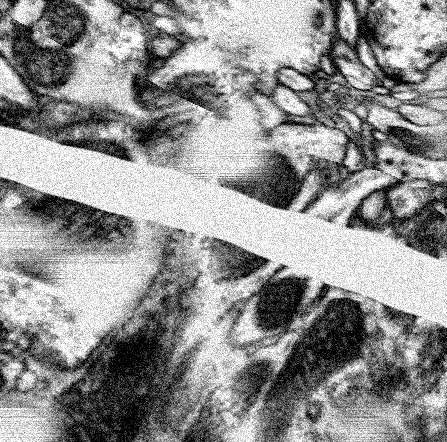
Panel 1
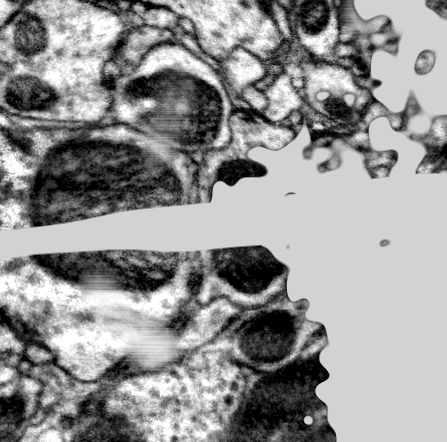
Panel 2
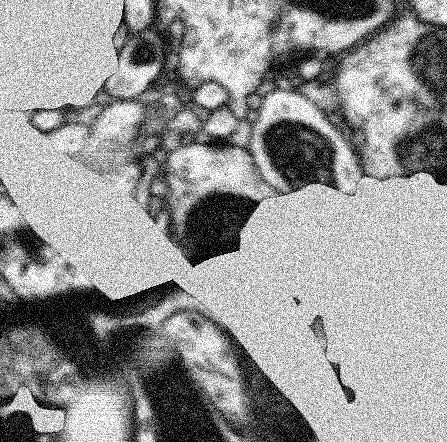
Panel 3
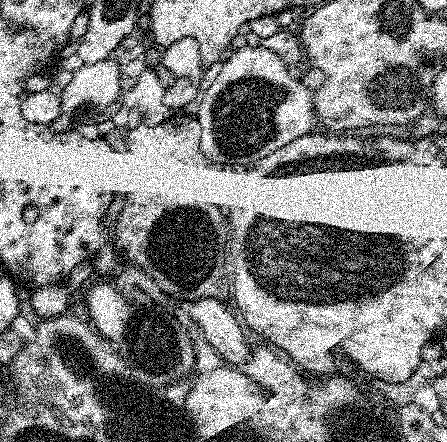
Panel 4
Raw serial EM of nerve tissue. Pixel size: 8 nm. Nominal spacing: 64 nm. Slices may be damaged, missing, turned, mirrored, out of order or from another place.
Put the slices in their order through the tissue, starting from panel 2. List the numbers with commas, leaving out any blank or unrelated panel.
2, 4, 3, 1

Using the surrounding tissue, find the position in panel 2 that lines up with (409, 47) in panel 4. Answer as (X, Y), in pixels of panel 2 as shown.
(19, 62)

